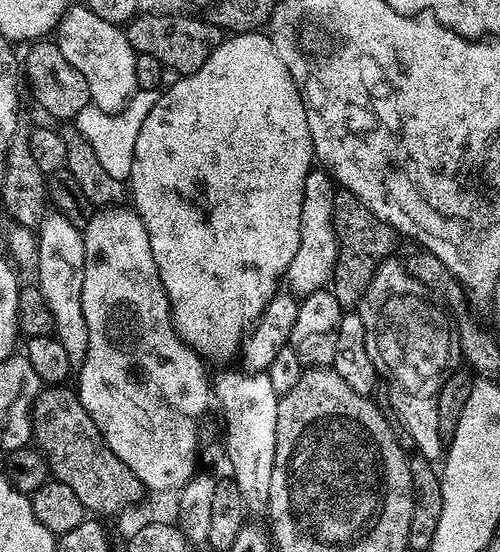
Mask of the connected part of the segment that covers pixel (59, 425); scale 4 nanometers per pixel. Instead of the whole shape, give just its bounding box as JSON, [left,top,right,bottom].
[31,386,145,517]

